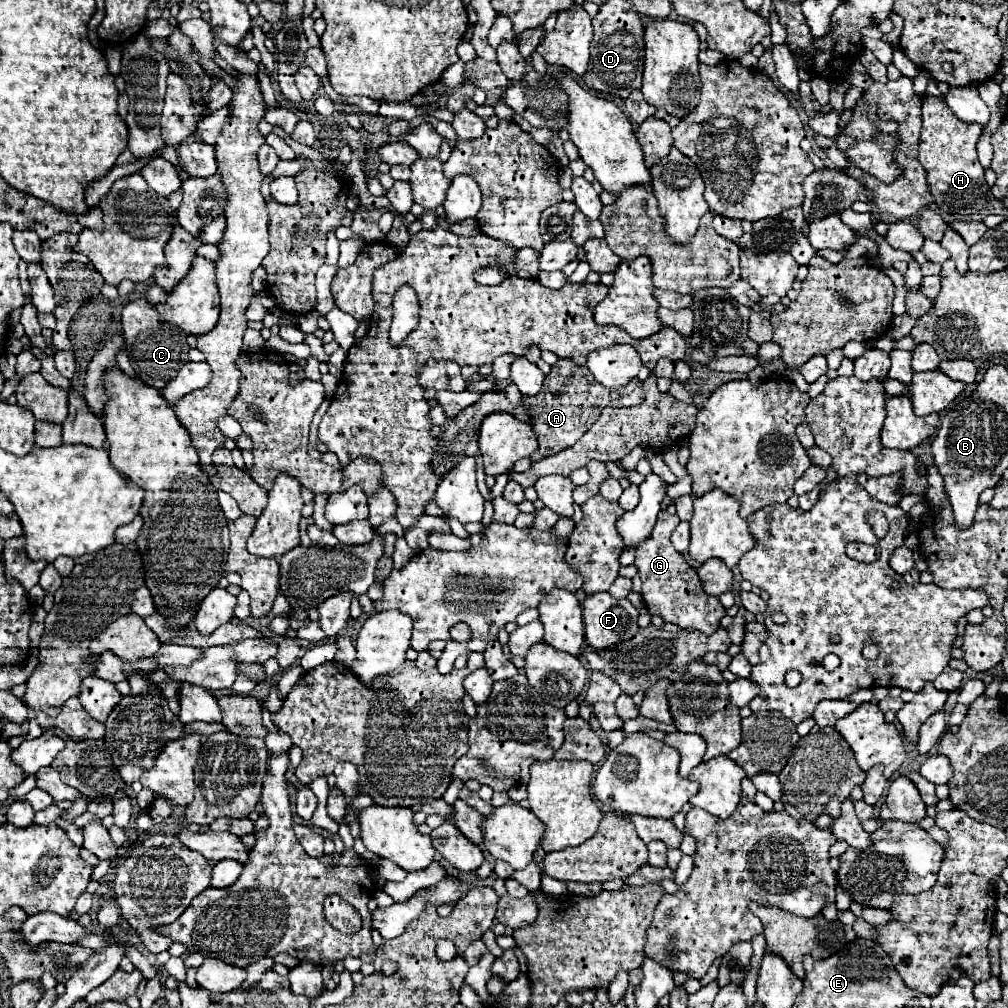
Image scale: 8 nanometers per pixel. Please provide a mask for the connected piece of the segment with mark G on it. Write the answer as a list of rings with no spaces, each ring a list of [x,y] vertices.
[[[662,510],[658,514],[658,522],[654,526],[652,538],[642,542],[642,546],[638,546],[636,550],[634,566],[638,568],[638,576],[642,578],[642,598],[646,602],[648,612],[660,614],[664,622],[670,622],[688,630],[698,630],[710,636],[720,626],[720,618],[726,614],[726,610],[718,598],[708,596],[702,590],[702,582],[698,582],[696,570],[690,568],[684,556],[672,546],[670,534],[678,526],[678,522],[680,518],[676,514],[668,514],[666,510]]]

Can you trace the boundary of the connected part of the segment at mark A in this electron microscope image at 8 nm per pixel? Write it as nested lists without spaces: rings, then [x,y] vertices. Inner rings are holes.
[[[558,360],[550,374],[544,380],[544,386],[540,394],[536,396],[524,396],[522,404],[526,404],[526,410],[530,414],[530,426],[534,428],[538,436],[538,448],[532,456],[531,461],[539,461],[546,456],[554,455],[560,450],[566,450],[574,446],[574,442],[592,428],[592,424],[598,420],[602,410],[606,406],[622,408],[622,406],[638,406],[644,400],[644,390],[638,380],[630,382],[622,390],[606,390],[604,386],[598,386],[594,382],[594,376],[586,366],[576,366],[570,360]]]

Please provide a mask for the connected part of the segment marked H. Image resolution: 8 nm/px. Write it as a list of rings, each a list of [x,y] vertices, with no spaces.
[[[926,94],[922,98],[922,136],[918,160],[928,174],[928,186],[944,214],[978,216],[988,208],[988,186],[984,180],[984,168],[976,156],[976,142],[982,134],[978,124],[968,124],[956,118],[948,104],[936,96]]]

